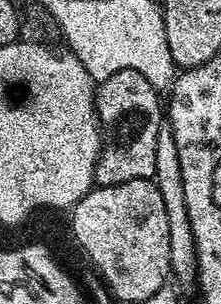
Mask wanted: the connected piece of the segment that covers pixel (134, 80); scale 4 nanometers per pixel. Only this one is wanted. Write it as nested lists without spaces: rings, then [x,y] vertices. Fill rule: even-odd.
[[[121,70],[112,72],[108,80],[97,83],[94,107],[98,113],[98,126],[102,129],[102,151],[94,169],[97,185],[124,184],[128,180],[153,179],[156,172],[156,132],[164,124],[164,102],[160,91],[140,72]]]

